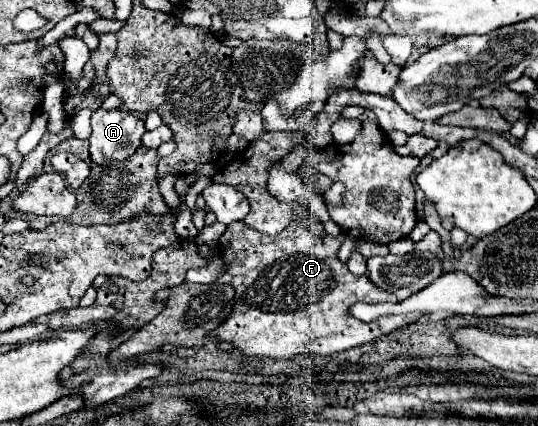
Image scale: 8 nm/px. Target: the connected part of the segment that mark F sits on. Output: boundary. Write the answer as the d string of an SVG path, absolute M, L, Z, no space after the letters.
M237 221L223 233L219 251L229 265L219 281L235 287L235 309L215 337L229 341L231 349L239 349L247 357L291 359L299 353L329 355L385 337L419 319L419 315L389 315L373 323L355 321L349 313L351 305L359 301L395 303L397 297L373 285L367 275L355 277L349 273L347 265L335 257L337 247L325 247L323 239L307 231L301 221L291 223L289 231L275 237Z

